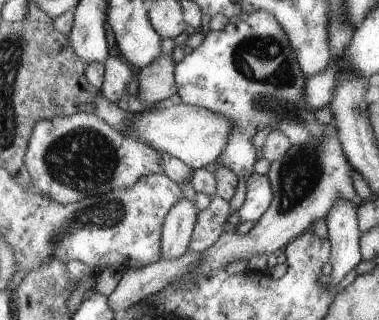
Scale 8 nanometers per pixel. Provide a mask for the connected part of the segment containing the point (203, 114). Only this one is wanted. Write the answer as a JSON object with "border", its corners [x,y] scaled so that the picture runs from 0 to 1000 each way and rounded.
{"border":[[[483,319],[459,328],[422,325],[346,356],[351,391],[338,394],[330,425],[470,494],[509,531],[536,525],[554,506],[565,506],[573,519],[612,416],[607,375],[536,334],[496,328]]]}

